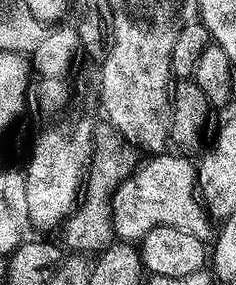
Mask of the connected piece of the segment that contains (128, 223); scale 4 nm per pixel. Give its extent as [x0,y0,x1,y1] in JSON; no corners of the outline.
[110,153,204,243]

